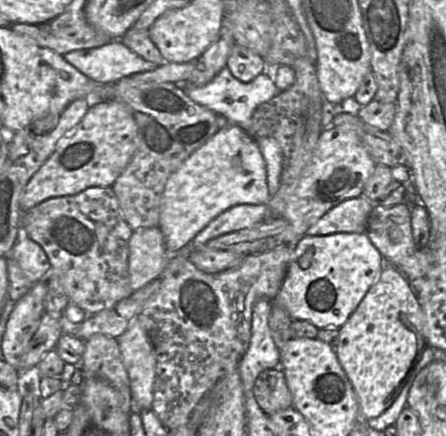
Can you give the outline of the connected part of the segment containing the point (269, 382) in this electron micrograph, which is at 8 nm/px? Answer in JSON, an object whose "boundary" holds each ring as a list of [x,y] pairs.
{"boundary":[[[281,368],[263,370],[255,380],[253,393],[267,415],[293,407],[292,395]]]}

